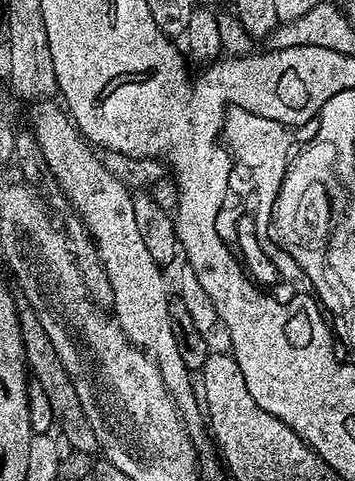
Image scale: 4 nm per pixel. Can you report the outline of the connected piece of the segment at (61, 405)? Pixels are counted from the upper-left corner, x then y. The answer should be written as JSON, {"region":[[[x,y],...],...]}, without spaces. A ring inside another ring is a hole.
{"region":[[[29,306],[20,307],[19,329],[27,367],[34,380],[41,382],[41,390],[45,390],[49,398],[58,435],[69,438],[69,446],[73,446],[76,454],[98,453],[97,434],[93,434],[93,426],[89,426],[89,418],[85,418],[85,410],[81,410],[81,398],[77,398],[77,390],[73,386],[71,375],[67,373],[65,366],[61,366],[61,358],[57,358],[57,350],[53,350],[53,342],[49,342],[49,334],[45,334],[45,329],[41,326],[41,318],[37,318],[37,314]]]}

